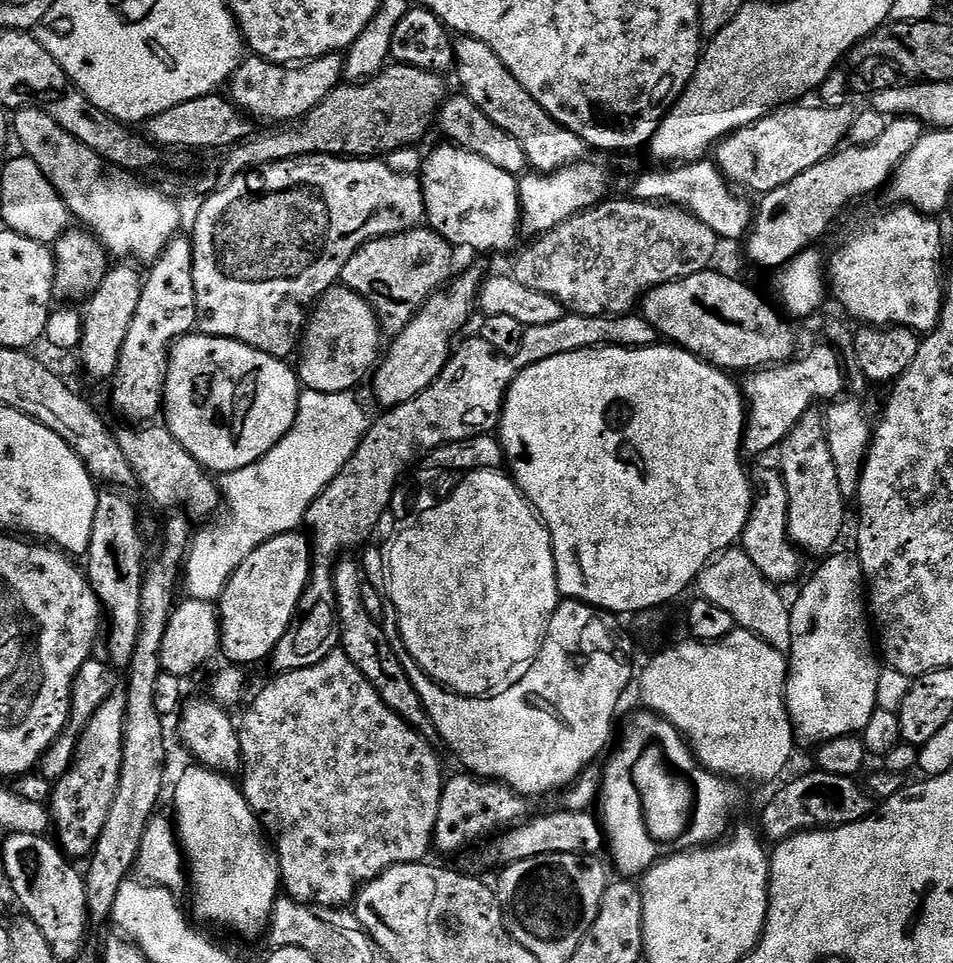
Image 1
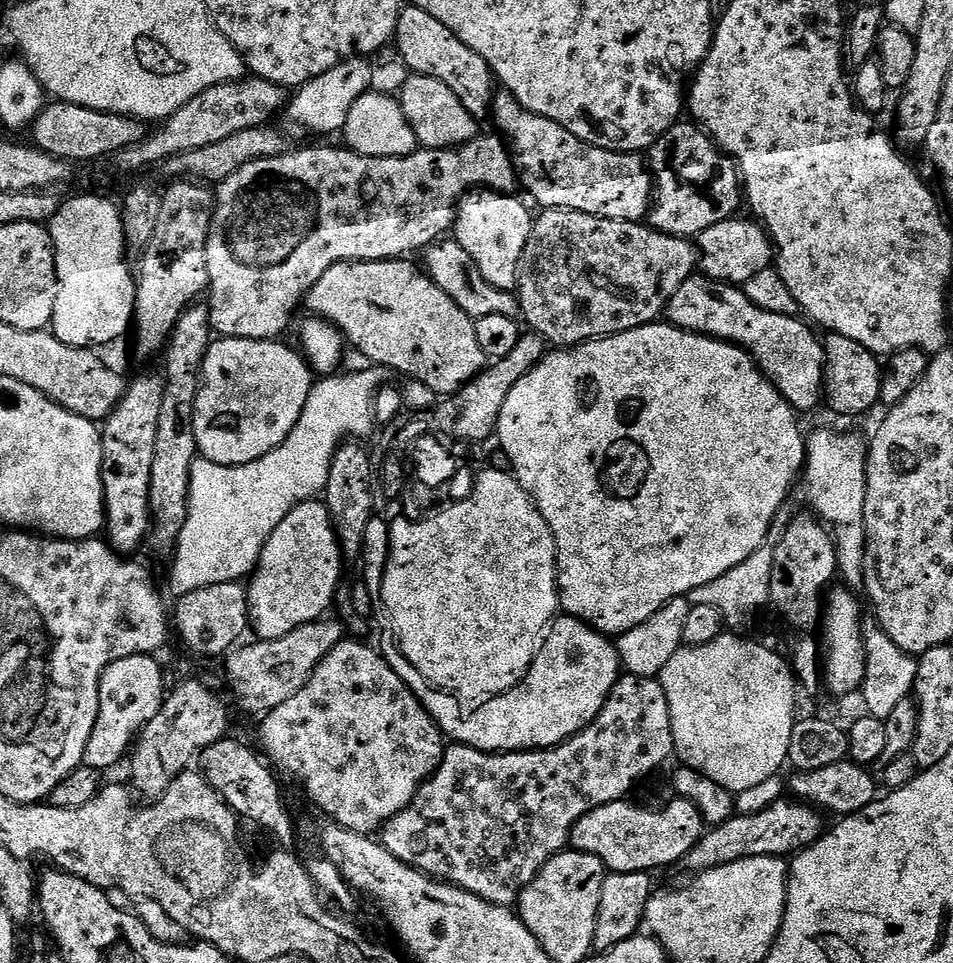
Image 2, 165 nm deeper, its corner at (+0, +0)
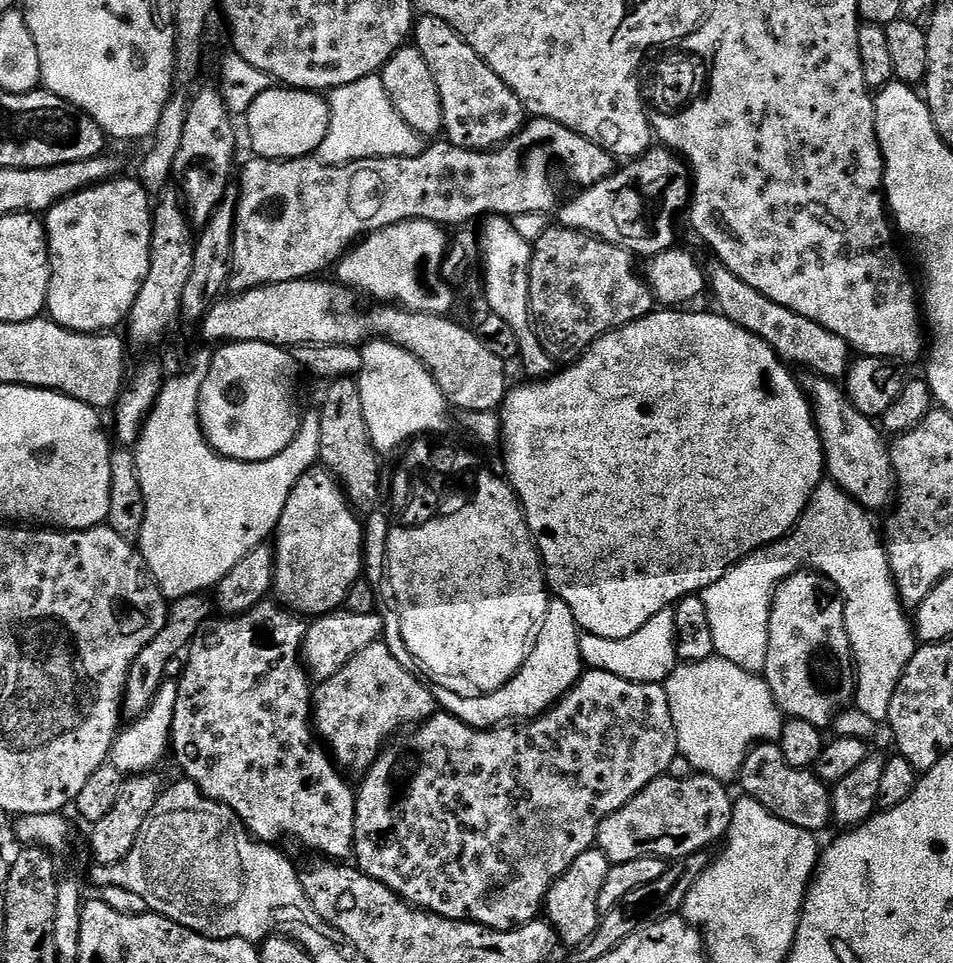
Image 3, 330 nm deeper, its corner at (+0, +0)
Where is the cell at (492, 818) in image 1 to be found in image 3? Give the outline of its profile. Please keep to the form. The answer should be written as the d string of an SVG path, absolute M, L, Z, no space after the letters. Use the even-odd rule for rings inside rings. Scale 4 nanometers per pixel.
M584 670L581 671L580 680L548 711L543 712L531 720L523 722L508 722L503 726L493 726L491 728L471 728L466 722L462 722L457 716L440 710L428 717L423 724L413 727L411 730L405 731L403 734L397 735L388 741L380 750L379 756L363 773L364 780L358 786L356 792L356 843L354 845L354 864L360 871L365 872L370 878L374 878L378 882L382 882L387 888L400 895L401 900L407 900L409 904L414 904L418 908L423 908L439 916L445 916L451 920L468 920L471 924L481 924L487 928L497 928L503 932L514 928L519 928L522 924L529 924L530 921L537 919L541 915L542 905L545 903L548 892L552 888L552 883L560 877L565 870L574 862L574 858L578 858L578 854L587 852L596 842L596 831L600 829L600 823L610 814L614 814L622 806L626 806L632 799L641 792L647 784L653 784L655 780L661 779L667 773L670 762L674 762L677 756L676 750L676 731L674 730L674 722L670 718L670 708L668 699L664 693L663 684L639 684L638 682L630 682L626 678L618 678L618 674L606 674L602 670Z

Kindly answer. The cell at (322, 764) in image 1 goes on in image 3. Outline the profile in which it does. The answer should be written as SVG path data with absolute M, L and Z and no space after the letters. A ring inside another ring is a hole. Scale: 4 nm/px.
M377 642L366 646L366 650L350 658L350 662L346 662L346 666L338 670L338 674L334 674L328 680L319 681L315 685L314 699L310 704L310 716L314 721L315 735L326 745L331 759L341 769L353 768L357 774L363 774L367 772L379 756L381 748L389 740L409 726L423 724L437 711L437 708L436 699L432 697L428 687L414 674L405 670L404 661L395 657L391 647L387 648L384 642Z

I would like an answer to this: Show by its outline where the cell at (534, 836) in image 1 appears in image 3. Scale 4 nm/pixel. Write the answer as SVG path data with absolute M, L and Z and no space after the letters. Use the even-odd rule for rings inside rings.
M693 774L684 780L661 778L647 784L626 806L610 814L600 823L596 831L595 847L606 854L609 865L630 862L643 856L659 856L665 862L675 862L684 856L709 849L715 840L723 841L734 824L732 819L732 800L721 781L712 776Z

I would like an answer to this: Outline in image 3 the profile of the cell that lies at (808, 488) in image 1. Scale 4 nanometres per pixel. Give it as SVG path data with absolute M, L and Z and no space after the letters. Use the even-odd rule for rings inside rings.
M801 570L776 585L766 639L768 649L763 654L762 675L777 707L785 717L827 729L853 703L856 694L844 600L834 582L819 572Z

